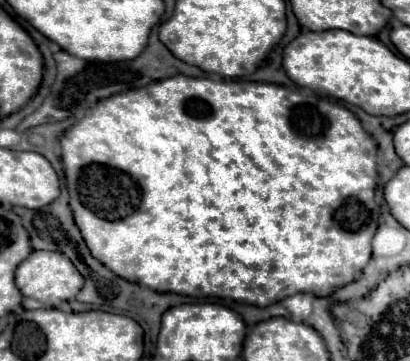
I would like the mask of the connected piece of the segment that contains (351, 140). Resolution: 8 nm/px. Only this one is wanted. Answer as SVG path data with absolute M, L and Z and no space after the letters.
M176 75L170 79L154 81L148 87L132 89L120 95L102 99L92 113L70 127L62 139L62 163L70 193L70 207L82 237L92 255L104 263L112 273L138 283L142 287L177 293L190 297L220 297L232 301L246 301L256 307L278 303L296 293L312 293L328 297L336 289L350 285L372 257L372 237L380 223L380 205L376 203L376 141L362 129L362 123L346 107L328 101L320 95L292 93L280 85L256 81L212 81Z

